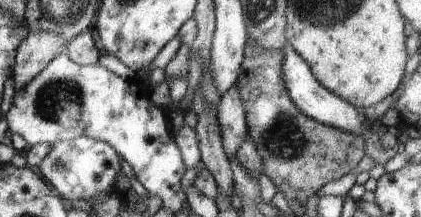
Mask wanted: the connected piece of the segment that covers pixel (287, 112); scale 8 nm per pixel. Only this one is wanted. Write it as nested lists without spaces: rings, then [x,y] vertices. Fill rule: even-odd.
[[[246,42],[244,61],[235,83],[245,109],[247,134],[258,147],[263,173],[273,181],[287,201],[308,200],[323,185],[346,175],[366,155],[366,136],[351,134],[306,117],[286,91],[283,53]]]

